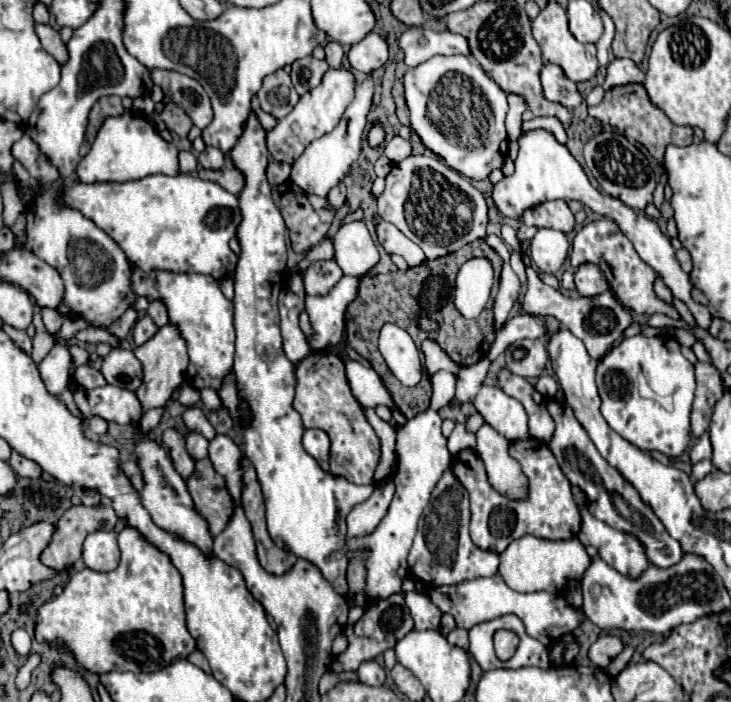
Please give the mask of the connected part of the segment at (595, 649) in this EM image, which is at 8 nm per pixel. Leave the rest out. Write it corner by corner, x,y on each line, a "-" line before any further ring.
608,634
608,636
600,636
600,638
590,646
588,658
590,658
590,662
594,662
596,666
606,668
606,666
610,664
610,660
622,652
622,648
624,648
624,644
622,644
622,640
620,640
618,636
610,636
610,634

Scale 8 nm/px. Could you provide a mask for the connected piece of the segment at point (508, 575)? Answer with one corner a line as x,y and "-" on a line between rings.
522,536
518,540
514,540
502,554
500,554
500,568
498,572
502,574
504,582
518,590
518,592
538,592
538,590
546,590
546,592
562,592
566,580
570,576
582,576
584,570
590,564
590,556
586,554
586,548
582,546
582,542
578,538
570,538
570,540
542,540
536,536

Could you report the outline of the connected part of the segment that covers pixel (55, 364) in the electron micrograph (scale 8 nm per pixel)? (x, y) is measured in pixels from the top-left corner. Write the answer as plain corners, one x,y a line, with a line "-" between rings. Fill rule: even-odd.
56,342
48,356
38,364
40,376
50,394
60,394
70,382
70,368
72,368
72,354
66,344

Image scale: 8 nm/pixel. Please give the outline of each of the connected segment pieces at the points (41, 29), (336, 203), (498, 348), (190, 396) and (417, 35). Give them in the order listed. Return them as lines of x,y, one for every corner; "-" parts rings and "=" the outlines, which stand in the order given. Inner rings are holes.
36,24
36,34
38,34
44,50
48,54
52,54
60,64
64,64
66,58
68,58
68,52
66,52
64,42
60,40
60,34
48,24
=
340,182
338,186
334,186
334,188
330,190
328,200
330,200
330,204
332,204
334,208
340,208
340,206
346,202
346,186
344,186
344,182
=
530,314
514,316
496,334
496,340
494,340
492,348
490,348
488,360
496,360
510,344
514,344
518,340
524,340
524,338
536,340
536,338
542,338
542,336
546,336
546,324
544,324
542,318
530,316
=
183,383
179,388
177,400
187,407
193,406
200,400
200,391
190,384
=
410,26
406,32
402,32
398,46
404,52
406,66
418,66
434,54
468,54
468,44
464,36
452,34
450,30
436,32
424,26

